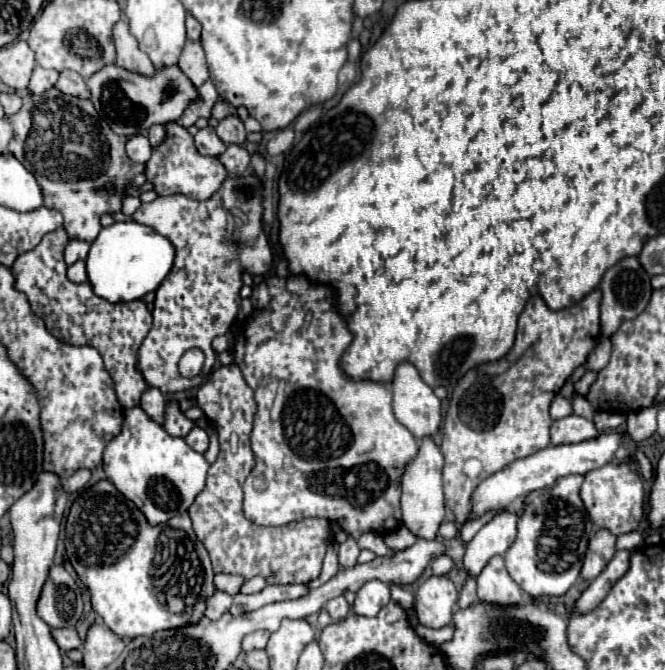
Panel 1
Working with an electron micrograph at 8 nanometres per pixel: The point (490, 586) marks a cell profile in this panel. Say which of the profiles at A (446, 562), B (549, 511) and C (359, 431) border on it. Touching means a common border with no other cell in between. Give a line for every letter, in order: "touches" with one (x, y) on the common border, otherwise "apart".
A: apart
B: touches (512, 578)
C: apart

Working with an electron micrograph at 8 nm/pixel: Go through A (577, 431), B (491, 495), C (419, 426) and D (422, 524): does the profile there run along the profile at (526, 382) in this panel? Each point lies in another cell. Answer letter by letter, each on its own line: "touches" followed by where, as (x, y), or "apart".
A: touches (549, 432)
B: touches (500, 470)
C: touches (441, 421)
D: touches (442, 477)

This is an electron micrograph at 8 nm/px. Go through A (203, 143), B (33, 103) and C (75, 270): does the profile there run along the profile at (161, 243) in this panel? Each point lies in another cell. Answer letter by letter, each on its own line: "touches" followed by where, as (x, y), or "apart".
A: apart
B: touches (97, 234)
C: touches (86, 270)

